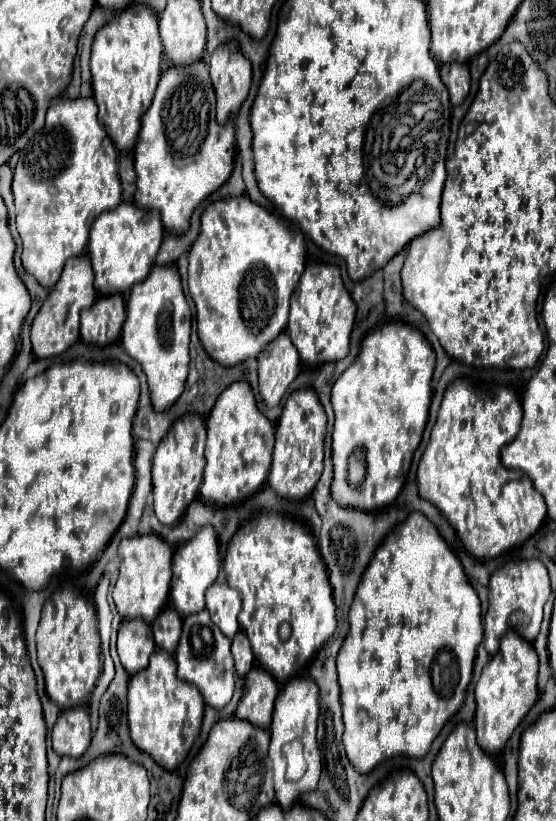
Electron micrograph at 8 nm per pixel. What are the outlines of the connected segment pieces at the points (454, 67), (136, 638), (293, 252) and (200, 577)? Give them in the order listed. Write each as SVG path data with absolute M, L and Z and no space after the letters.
M444 64L440 68L440 78L450 92L450 102L458 106L470 92L470 70L466 64Z
M124 620L120 624L118 656L130 676L148 668L148 660L154 648L154 636L144 620Z
M248 196L218 200L202 214L200 234L190 248L188 260L188 290L196 306L198 338L212 360L222 366L236 366L248 358L256 358L278 332L284 332L290 296L304 272L304 234L298 226L294 228Z
M204 526L192 540L182 544L176 554L174 554L174 564L172 564L172 586L170 586L170 596L174 602L174 608L182 618L200 612L206 608L204 594L208 586L214 584L216 576L220 570L220 554L218 554L218 538L216 532L210 526Z

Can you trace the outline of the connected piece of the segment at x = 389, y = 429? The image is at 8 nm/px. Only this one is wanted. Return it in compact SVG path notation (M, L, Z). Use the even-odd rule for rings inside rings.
M390 322L366 334L358 358L332 386L332 406L336 416L332 432L332 496L338 504L344 508L358 508L360 512L378 512L398 498L408 476L412 456L422 442L432 398L432 374L434 352L416 326Z

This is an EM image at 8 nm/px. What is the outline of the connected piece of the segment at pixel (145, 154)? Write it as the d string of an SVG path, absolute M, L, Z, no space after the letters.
M196 62L184 68L168 68L156 88L156 96L148 112L142 116L142 130L134 152L136 170L136 194L134 202L140 208L154 208L162 216L162 224L172 234L186 234L190 228L190 218L194 208L212 192L216 192L232 174L232 164L236 156L234 146L234 126L216 122L216 96L208 66Z

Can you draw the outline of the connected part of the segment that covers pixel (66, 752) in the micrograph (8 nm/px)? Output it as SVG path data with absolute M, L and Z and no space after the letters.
M86 706L64 710L52 728L52 748L60 756L80 758L92 738Z

